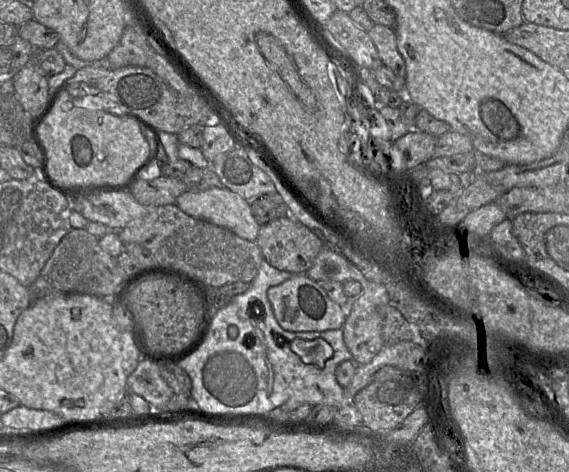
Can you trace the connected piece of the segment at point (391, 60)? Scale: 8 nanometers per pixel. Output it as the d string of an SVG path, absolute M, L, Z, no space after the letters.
M375 24L368 33L378 50L383 64L390 68L398 77L405 80L405 61L397 48L394 29Z

